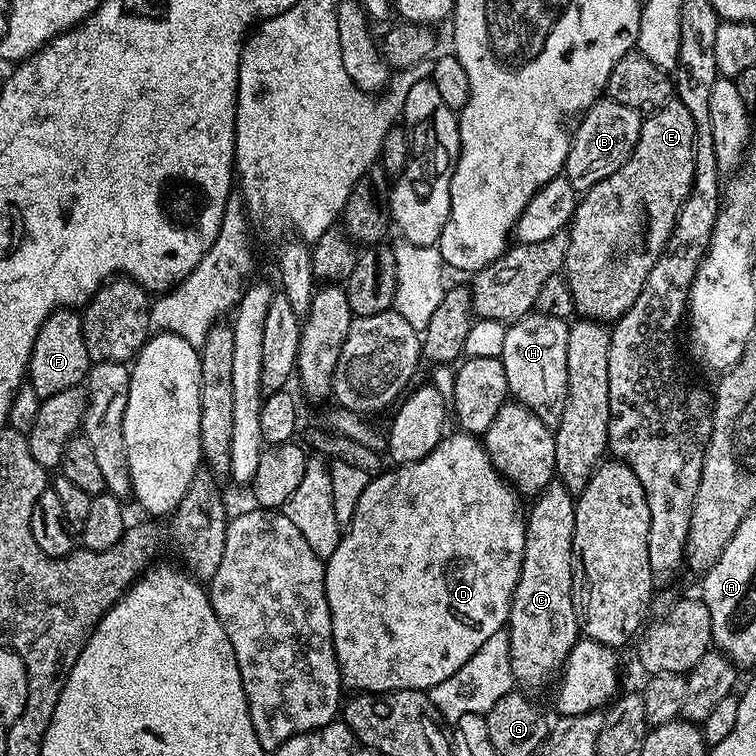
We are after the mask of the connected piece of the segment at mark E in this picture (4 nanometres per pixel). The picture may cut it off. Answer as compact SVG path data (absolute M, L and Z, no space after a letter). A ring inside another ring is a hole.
M675 98L661 108L643 117L640 137L628 161L610 178L589 188L579 197L572 223L567 229L568 249L564 255L562 275L568 281L570 294L581 317L601 322L615 322L638 298L644 289L654 262L664 255L668 239L676 225L678 214L686 202L694 182L694 154L696 153L696 123L690 118L690 110Z

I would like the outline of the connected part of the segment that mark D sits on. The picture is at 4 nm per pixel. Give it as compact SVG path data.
M456 430L453 436L445 435L436 446L420 461L392 466L389 472L381 471L368 480L369 484L360 492L356 505L352 508L352 521L347 521L346 531L338 542L338 550L324 565L324 585L326 602L330 606L332 641L334 654L338 658L340 678L345 689L357 692L397 692L398 690L418 690L423 692L438 682L446 682L454 670L458 670L488 641L498 634L508 623L512 595L518 578L522 574L522 558L526 546L525 513L520 512L521 497L515 488L500 475L488 457L488 451L475 435Z

